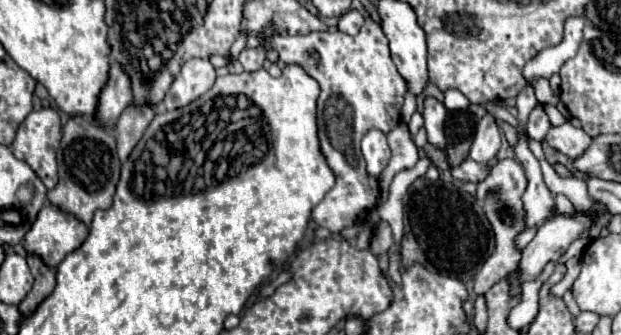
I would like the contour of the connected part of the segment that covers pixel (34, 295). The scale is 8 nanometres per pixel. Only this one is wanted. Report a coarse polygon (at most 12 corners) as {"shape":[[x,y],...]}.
{"shape":[[26,254],[36,280],[18,306],[30,314],[54,290],[56,270],[38,254]]}

